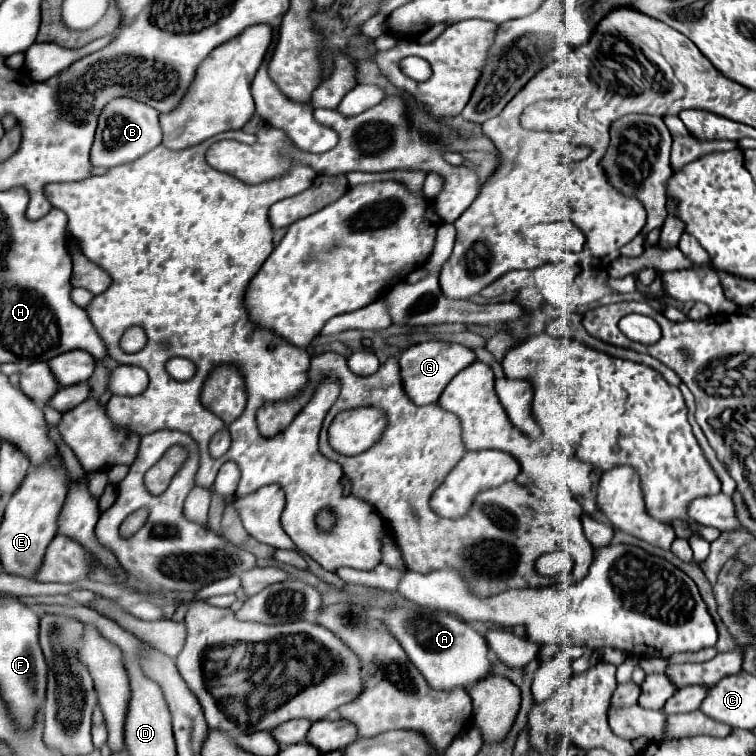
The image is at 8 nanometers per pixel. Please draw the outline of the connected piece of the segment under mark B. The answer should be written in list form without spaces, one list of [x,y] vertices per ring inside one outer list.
[[[116,97],[112,99],[98,117],[98,129],[96,129],[96,141],[92,145],[92,165],[100,167],[112,167],[112,165],[124,165],[132,163],[138,157],[152,151],[162,141],[162,131],[158,123],[158,111],[150,105],[136,101],[132,97]]]

